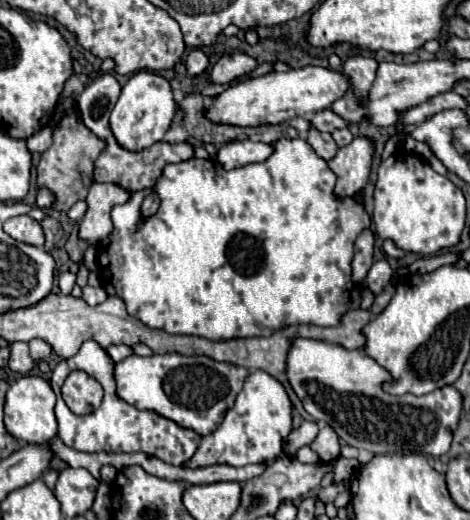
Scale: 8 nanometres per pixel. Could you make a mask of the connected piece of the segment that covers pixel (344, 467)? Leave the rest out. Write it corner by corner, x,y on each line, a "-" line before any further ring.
339,457
334,467
334,482
353,478
358,472
360,462
357,459

